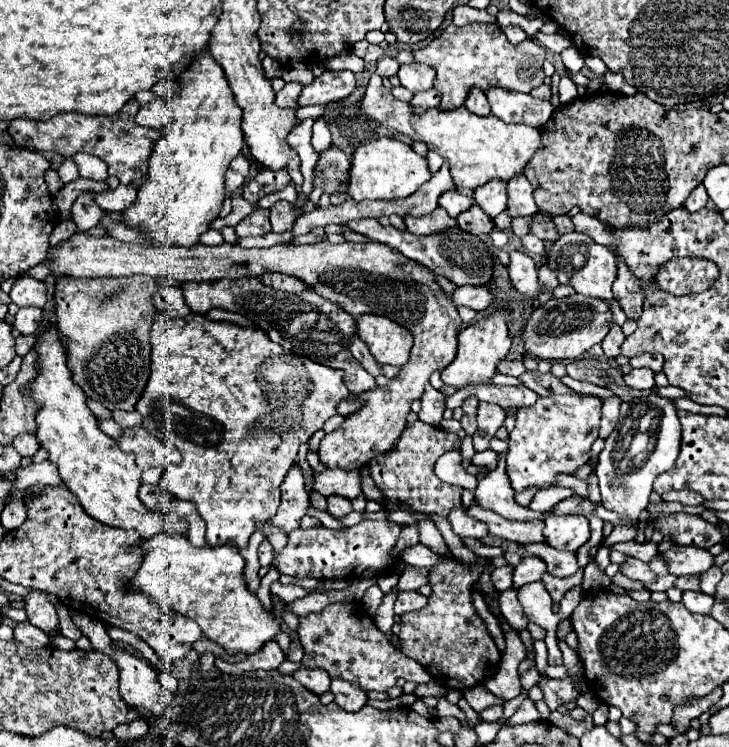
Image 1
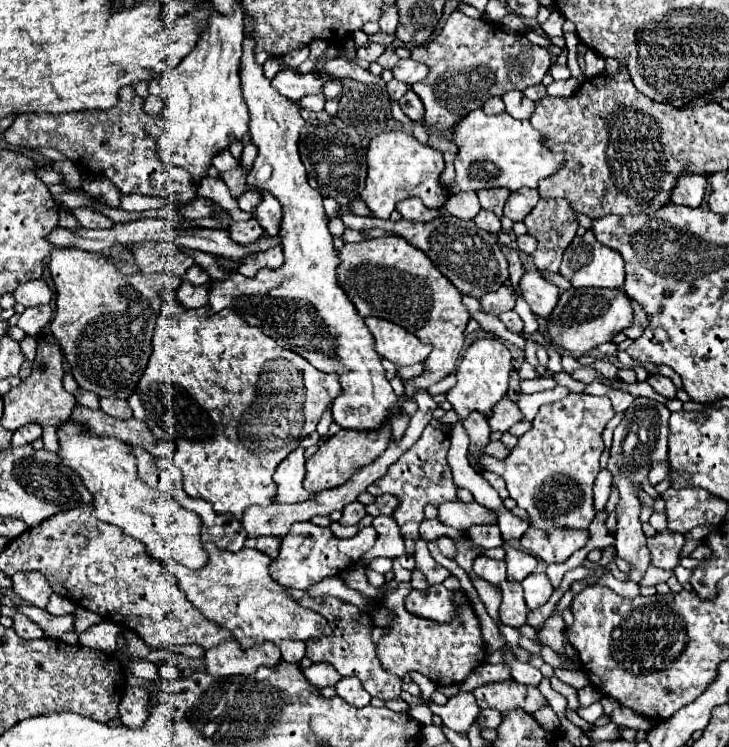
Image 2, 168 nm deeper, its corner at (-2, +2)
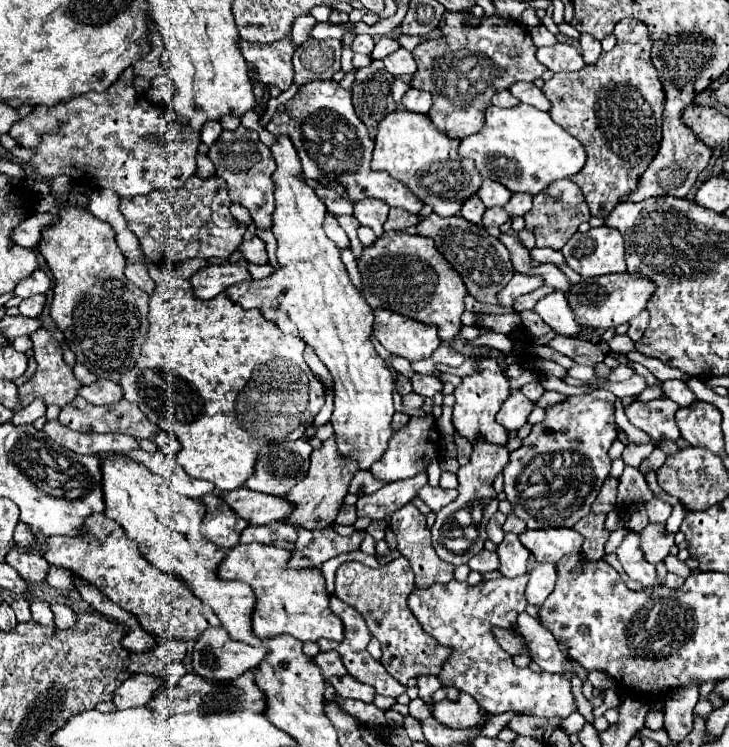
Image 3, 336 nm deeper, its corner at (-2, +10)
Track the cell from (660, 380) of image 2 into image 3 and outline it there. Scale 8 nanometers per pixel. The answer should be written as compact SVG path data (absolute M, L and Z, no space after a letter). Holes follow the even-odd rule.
M664 380L662 390L670 400L678 402L680 406L690 406L696 400L696 396L688 390L688 386L682 380Z

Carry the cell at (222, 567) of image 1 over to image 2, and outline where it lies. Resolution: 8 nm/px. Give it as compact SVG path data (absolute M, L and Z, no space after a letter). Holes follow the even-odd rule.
M214 542L204 544L210 554L208 566L202 570L190 570L184 566L166 566L176 576L178 586L186 592L188 600L212 622L228 628L242 648L252 648L256 642L280 642L280 640L310 640L316 636L330 636L330 624L314 610L302 608L284 586L270 578L270 556L258 550L242 548L240 552L228 552L216 548Z

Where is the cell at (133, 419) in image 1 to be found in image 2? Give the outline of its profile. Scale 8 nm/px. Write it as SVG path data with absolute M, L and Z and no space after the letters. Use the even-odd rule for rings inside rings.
M100 398L100 410L122 420L132 416L132 410L126 404L126 400L120 400L120 398Z

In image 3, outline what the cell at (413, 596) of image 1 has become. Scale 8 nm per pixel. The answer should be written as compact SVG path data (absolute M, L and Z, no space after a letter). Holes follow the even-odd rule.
M526 574L518 578L482 580L478 586L450 580L448 584L414 588L414 592L408 596L408 606L430 636L434 636L440 644L452 648L450 660L446 660L442 674L438 674L444 686L454 684L458 690L468 692L488 714L514 710L540 718L566 718L576 710L570 682L560 674L516 668L512 664L512 656L504 652L492 636L494 626L510 628L516 622L516 616L524 612L526 582Z

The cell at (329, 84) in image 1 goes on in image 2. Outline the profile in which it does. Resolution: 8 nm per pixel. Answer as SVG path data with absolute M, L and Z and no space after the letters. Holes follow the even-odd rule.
M282 64L282 70L274 76L272 86L290 100L300 100L306 94L322 92L324 78L316 78L314 74L300 74L294 68Z

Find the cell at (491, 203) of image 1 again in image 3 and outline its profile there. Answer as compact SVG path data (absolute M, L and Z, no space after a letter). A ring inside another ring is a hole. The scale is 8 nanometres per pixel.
M484 180L478 190L478 196L486 208L492 208L492 206L504 206L510 200L512 192L494 180Z

